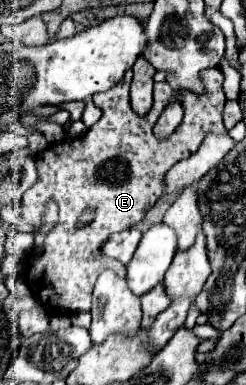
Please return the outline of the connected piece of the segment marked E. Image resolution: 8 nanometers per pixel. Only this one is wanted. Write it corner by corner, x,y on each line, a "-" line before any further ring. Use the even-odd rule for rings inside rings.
218,68
206,70
202,74
206,84
206,94
196,96
192,92
182,94
184,120
176,128
170,138
158,140
152,134
152,126
162,114
164,106
172,100
172,88
162,82
154,84
154,104
146,116
138,116
130,106
130,82
132,72
122,78
120,84
112,86
106,92
96,94
96,106
102,108
102,118
88,128
86,134
78,138
66,138
60,144
52,144
44,152
38,154
38,182
24,194
22,216
26,222
36,228
42,222
42,214
48,198
54,198
60,208
58,224
46,234
42,254
30,260
28,280
30,284
40,284
44,294
44,306
58,312
78,312
90,310
92,290
96,278
102,270
110,268
124,276
124,266
112,258
100,254
100,246
114,232
122,232
136,222
140,222
150,206
164,194
164,174
180,160
192,156
206,134
226,134
222,124
222,110
226,104
226,96
222,90
224,74
-
94,208
96,218
90,226
78,230
78,216
86,210

